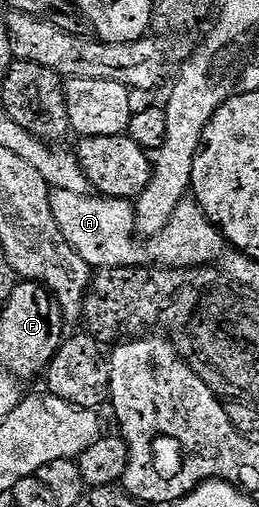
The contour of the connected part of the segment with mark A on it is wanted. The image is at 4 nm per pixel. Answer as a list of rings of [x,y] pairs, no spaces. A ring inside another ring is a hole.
[[[54,189],[51,193],[53,214],[68,243],[85,258],[93,270],[108,268],[137,268],[162,266],[164,268],[194,268],[202,265],[203,248],[224,247],[222,232],[208,220],[194,199],[183,200],[177,206],[169,226],[161,234],[144,242],[135,230],[135,205],[130,200],[117,200],[102,194],[73,194],[73,190]]]

